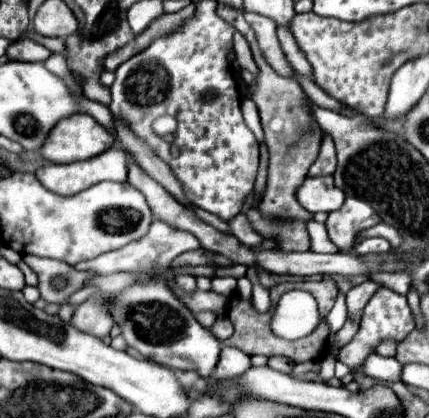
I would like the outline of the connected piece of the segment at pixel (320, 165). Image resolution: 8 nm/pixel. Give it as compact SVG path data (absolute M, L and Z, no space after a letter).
M328 133L322 135L322 147L320 147L317 159L312 163L308 175L332 175L337 167L337 157L335 144L332 143L332 137Z

